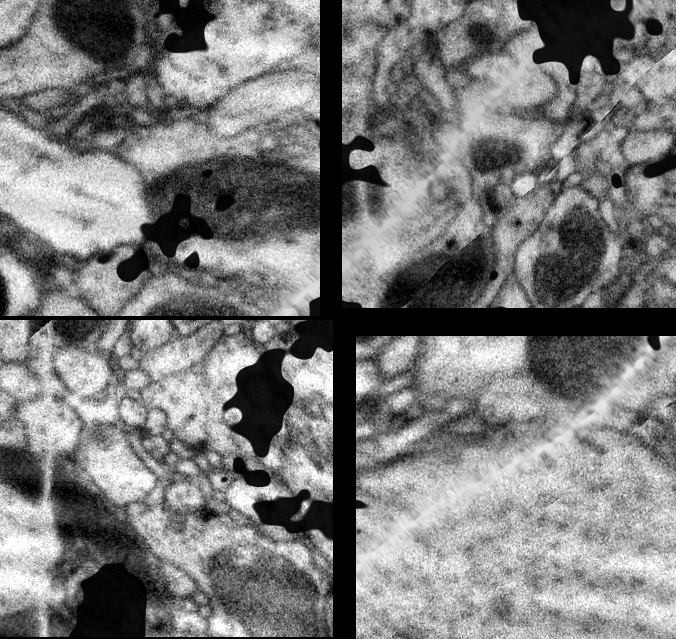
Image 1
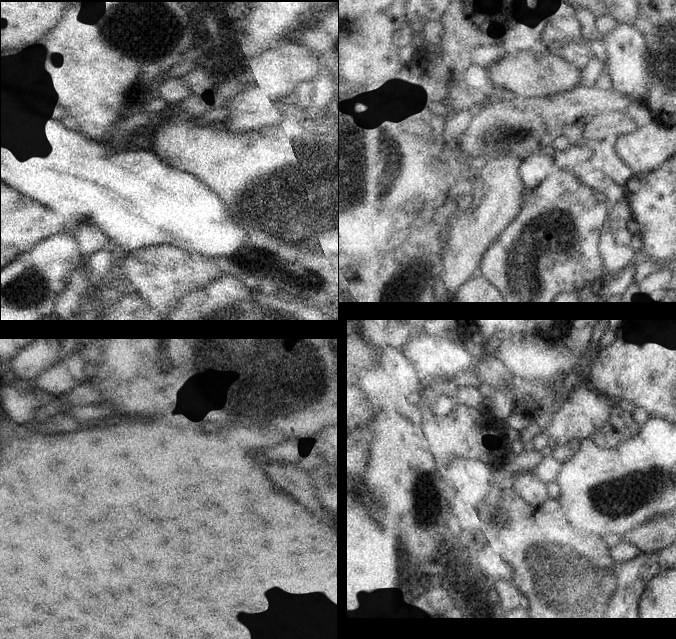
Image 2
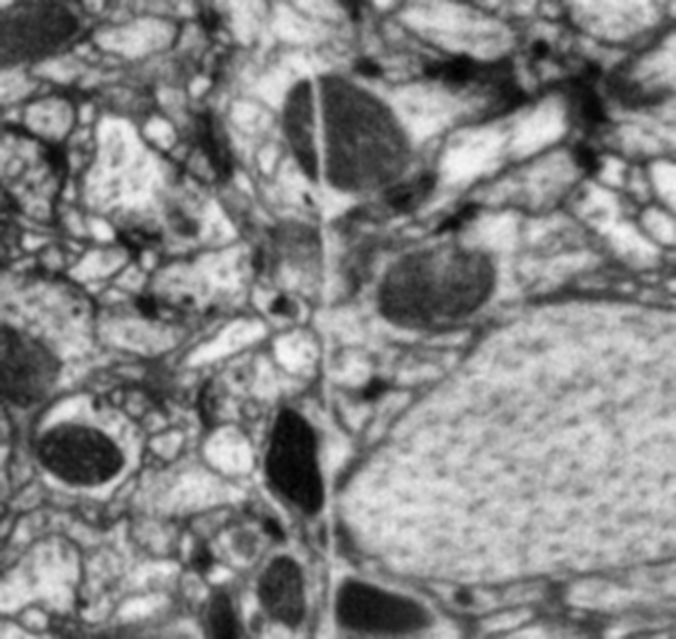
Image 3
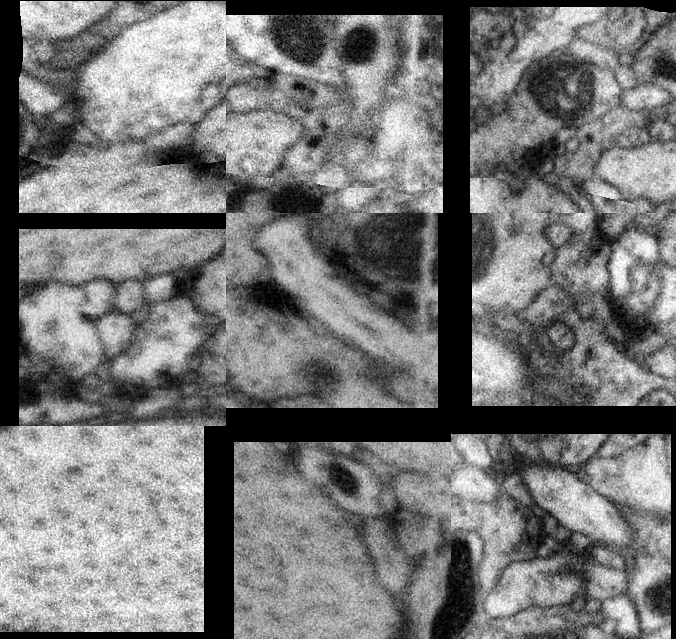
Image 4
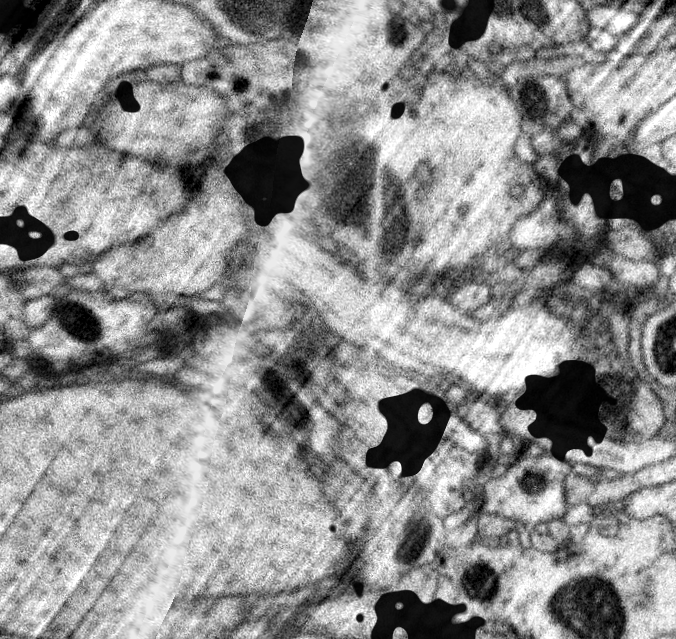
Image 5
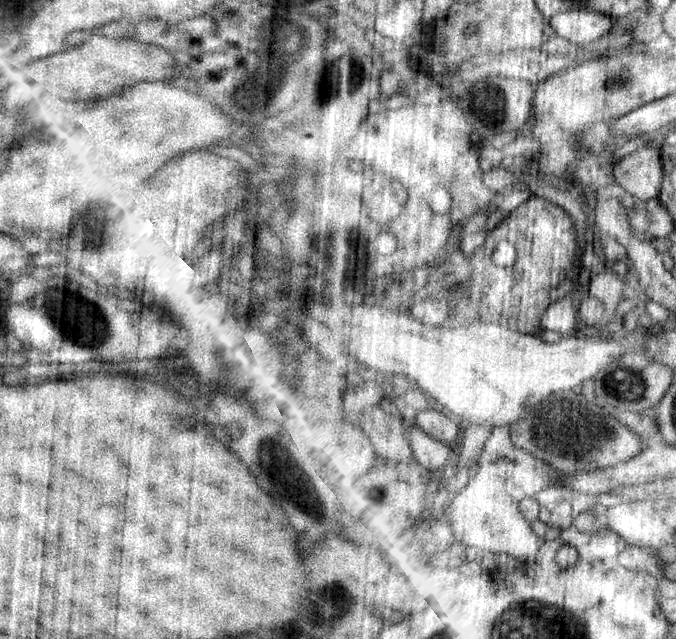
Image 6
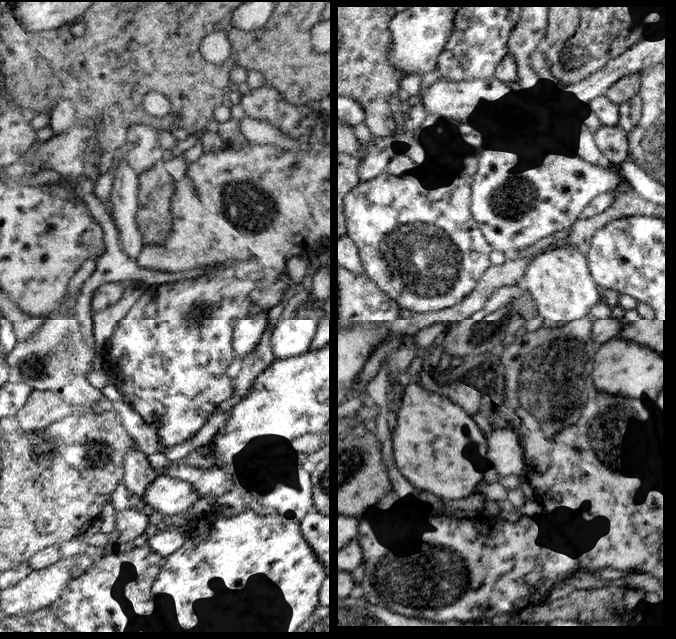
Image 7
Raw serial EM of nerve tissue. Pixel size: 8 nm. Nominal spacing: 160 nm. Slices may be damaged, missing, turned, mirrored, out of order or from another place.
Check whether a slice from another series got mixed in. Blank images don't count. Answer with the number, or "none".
7

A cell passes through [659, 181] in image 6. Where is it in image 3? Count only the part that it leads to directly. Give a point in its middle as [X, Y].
[52, 118]

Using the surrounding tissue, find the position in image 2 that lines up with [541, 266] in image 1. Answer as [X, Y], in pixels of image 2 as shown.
[519, 272]

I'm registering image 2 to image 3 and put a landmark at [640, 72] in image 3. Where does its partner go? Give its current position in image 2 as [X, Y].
[64, 161]

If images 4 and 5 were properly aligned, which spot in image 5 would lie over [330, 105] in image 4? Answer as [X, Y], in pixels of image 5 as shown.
[284, 73]

